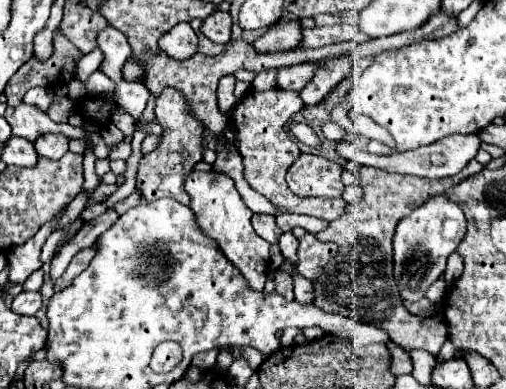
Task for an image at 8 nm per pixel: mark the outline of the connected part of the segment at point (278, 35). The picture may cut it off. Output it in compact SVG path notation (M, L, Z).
M286 21L284 25L272 25L260 39L252 45L258 53L276 53L290 51L300 45L300 25L298 21Z

